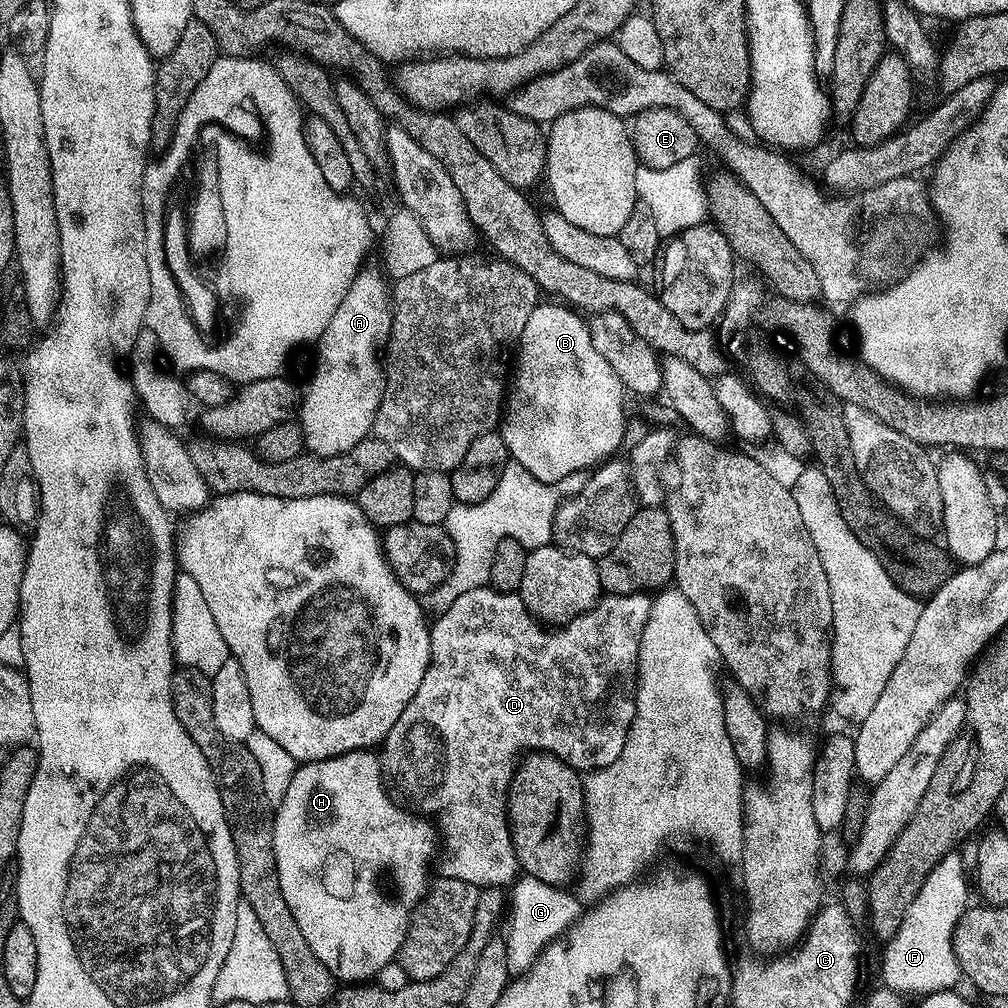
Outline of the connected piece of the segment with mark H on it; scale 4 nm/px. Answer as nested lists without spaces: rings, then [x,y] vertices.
[[[375,751],[347,752],[329,760],[309,760],[297,767],[290,779],[285,797],[274,808],[274,854],[278,866],[278,882],[282,886],[282,898],[286,898],[286,906],[290,906],[290,914],[294,914],[294,922],[298,922],[298,930],[306,937],[306,943],[333,976],[340,982],[368,982],[382,970],[382,966],[393,963],[400,955],[400,947],[408,929],[408,920],[416,905],[424,899],[430,884],[428,863],[432,860],[432,851],[438,848],[438,832],[430,828],[420,819],[411,816],[396,800],[389,795],[380,771],[380,758]]]

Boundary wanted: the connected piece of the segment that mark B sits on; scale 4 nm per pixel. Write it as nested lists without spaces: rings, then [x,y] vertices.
[[[537,303],[514,349],[514,371],[498,431],[515,463],[544,484],[560,484],[567,476],[583,473],[583,468],[599,465],[624,444],[626,389],[618,374],[610,370],[610,362],[594,350],[585,317],[563,303],[548,303],[552,304]]]

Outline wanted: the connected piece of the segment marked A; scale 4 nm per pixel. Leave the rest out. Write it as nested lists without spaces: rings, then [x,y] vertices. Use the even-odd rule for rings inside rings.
[[[380,274],[356,276],[350,290],[346,290],[346,298],[342,298],[338,310],[334,310],[334,318],[330,318],[326,330],[322,330],[319,340],[315,341],[316,369],[313,370],[308,385],[302,388],[302,399],[298,404],[298,423],[304,431],[305,449],[317,458],[348,452],[358,446],[358,442],[369,439],[384,393],[384,366],[378,353],[388,343],[392,321],[390,288],[384,282],[386,283],[385,277]]]

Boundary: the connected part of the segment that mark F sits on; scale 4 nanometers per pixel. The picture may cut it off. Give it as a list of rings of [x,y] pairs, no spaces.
[[[960,854],[942,858],[942,862],[938,862],[938,866],[934,866],[934,870],[930,870],[922,890],[918,890],[918,898],[914,898],[914,902],[910,902],[910,910],[906,910],[906,914],[902,918],[902,926],[898,926],[892,939],[883,945],[884,957],[880,960],[880,976],[884,979],[881,980],[883,987],[893,988],[895,992],[901,994],[909,994],[908,992],[927,994],[955,989],[956,983],[962,980],[962,973],[958,958],[952,949],[952,939],[954,930],[969,904],[968,880],[964,877],[963,858],[960,857]]]

